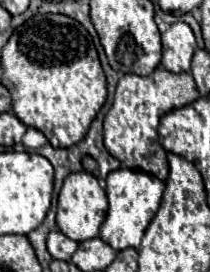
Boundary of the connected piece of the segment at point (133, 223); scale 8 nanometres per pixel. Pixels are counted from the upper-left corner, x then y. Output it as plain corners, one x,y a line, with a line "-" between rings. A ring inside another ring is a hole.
116,169
116,171
108,173
106,195
108,195
110,207
108,207
106,219
100,227
100,239
106,241
108,245
112,245
116,251
122,251
128,247
138,249
148,223
152,221
152,217
156,215
156,211
160,207
162,193
164,193
164,181
160,181
158,177
148,175
144,171

